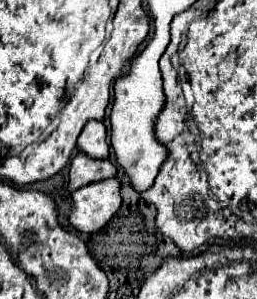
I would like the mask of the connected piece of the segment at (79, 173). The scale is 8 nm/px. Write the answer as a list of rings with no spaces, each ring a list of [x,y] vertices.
[[[77,153],[71,161],[71,167],[69,167],[69,185],[67,185],[67,189],[75,191],[83,185],[103,181],[103,179],[109,179],[109,177],[115,177],[115,175],[117,175],[117,169],[109,159],[95,161],[95,159],[89,159],[83,153]]]

